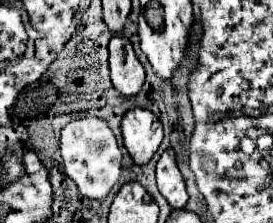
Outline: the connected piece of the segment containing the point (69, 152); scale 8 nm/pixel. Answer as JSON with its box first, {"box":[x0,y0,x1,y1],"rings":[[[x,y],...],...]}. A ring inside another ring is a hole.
{"box":[61,117,121,199],"rings":[[[83,117],[71,121],[61,131],[61,157],[65,173],[79,187],[81,195],[89,199],[105,199],[121,175],[121,151],[107,121],[99,117]]]}

